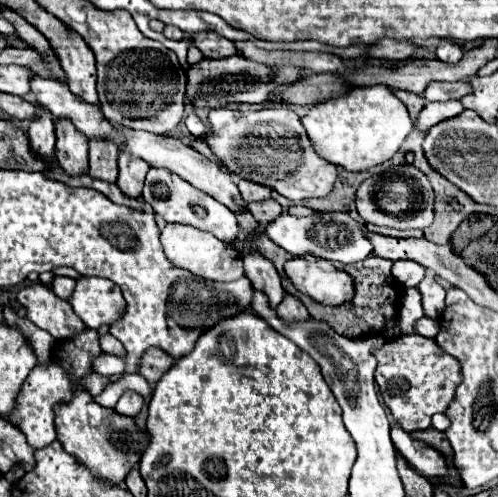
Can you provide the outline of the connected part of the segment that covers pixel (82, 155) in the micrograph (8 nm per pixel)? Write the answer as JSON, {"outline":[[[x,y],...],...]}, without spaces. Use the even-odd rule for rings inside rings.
{"outline":[[[59,117],[55,121],[55,135],[57,135],[57,147],[55,147],[55,161],[67,175],[81,175],[89,169],[87,163],[87,137],[71,125],[65,117]]]}

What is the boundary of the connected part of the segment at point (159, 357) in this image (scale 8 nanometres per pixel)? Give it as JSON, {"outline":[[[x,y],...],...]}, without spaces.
{"outline":[[[151,347],[151,349],[143,355],[143,359],[141,359],[139,375],[143,375],[143,377],[149,381],[149,385],[153,387],[153,385],[161,379],[161,375],[163,375],[173,363],[175,363],[175,359],[171,359],[167,353],[163,353],[163,349]]]}

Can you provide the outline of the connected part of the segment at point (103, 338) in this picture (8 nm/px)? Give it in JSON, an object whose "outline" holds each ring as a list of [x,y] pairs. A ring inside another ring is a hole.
{"outline":[[[110,333],[101,335],[99,337],[99,342],[103,352],[107,352],[118,357],[125,356],[125,349],[122,343]]]}

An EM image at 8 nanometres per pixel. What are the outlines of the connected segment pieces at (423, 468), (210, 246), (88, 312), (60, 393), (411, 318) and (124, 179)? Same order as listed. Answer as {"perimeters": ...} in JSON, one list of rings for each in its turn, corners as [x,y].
{"perimeters":[[[[399,423],[391,425],[391,441],[393,447],[415,467],[415,471],[419,471],[421,475],[447,475],[449,467],[443,459],[443,455],[439,451],[435,451],[433,447],[429,447],[423,441],[413,439],[409,433],[405,433],[401,429]]],[[[167,223],[161,231],[161,243],[163,243],[167,259],[173,265],[187,269],[193,275],[199,275],[203,279],[235,281],[245,275],[243,273],[243,255],[207,231],[199,231],[195,227],[187,227],[181,223]]],[[[79,277],[69,305],[89,329],[99,331],[121,319],[125,299],[121,295],[121,289],[109,279]]],[[[47,361],[47,365],[37,365],[27,375],[27,383],[23,383],[23,387],[19,391],[15,409],[13,409],[11,417],[5,417],[5,419],[23,431],[27,442],[33,449],[43,449],[57,437],[53,409],[55,409],[55,405],[59,405],[63,401],[71,401],[71,393],[75,393],[75,385],[71,385],[71,377],[67,377],[63,373],[63,369],[59,369],[59,365],[55,365],[53,361]]],[[[407,289],[405,291],[405,301],[401,305],[401,331],[403,333],[411,333],[415,331],[413,325],[417,319],[423,317],[423,309],[421,309],[421,295],[417,289]]],[[[119,151],[119,179],[117,179],[119,189],[127,197],[139,197],[147,169],[149,165],[141,157],[131,157],[129,153]]]]}

